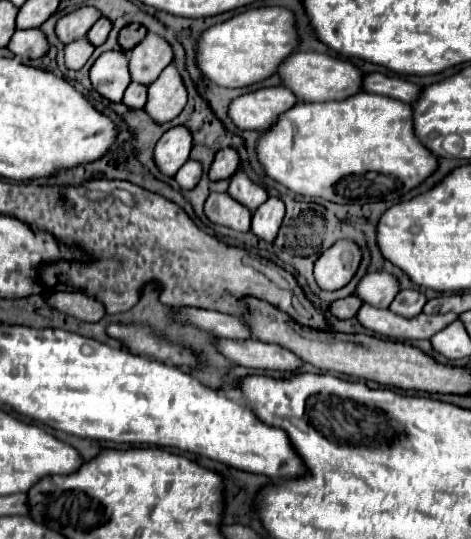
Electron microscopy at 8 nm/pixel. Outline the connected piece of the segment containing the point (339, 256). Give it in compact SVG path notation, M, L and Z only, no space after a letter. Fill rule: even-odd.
M339 239L315 263L315 279L321 289L337 291L345 287L357 273L363 253L351 239Z

